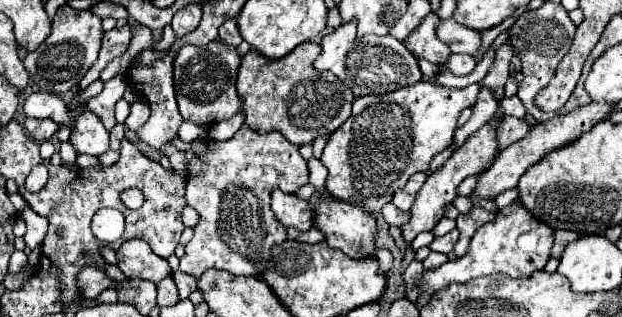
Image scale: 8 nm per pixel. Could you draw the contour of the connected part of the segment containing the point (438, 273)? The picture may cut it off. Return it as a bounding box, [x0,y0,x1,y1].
[418,202,554,292]

